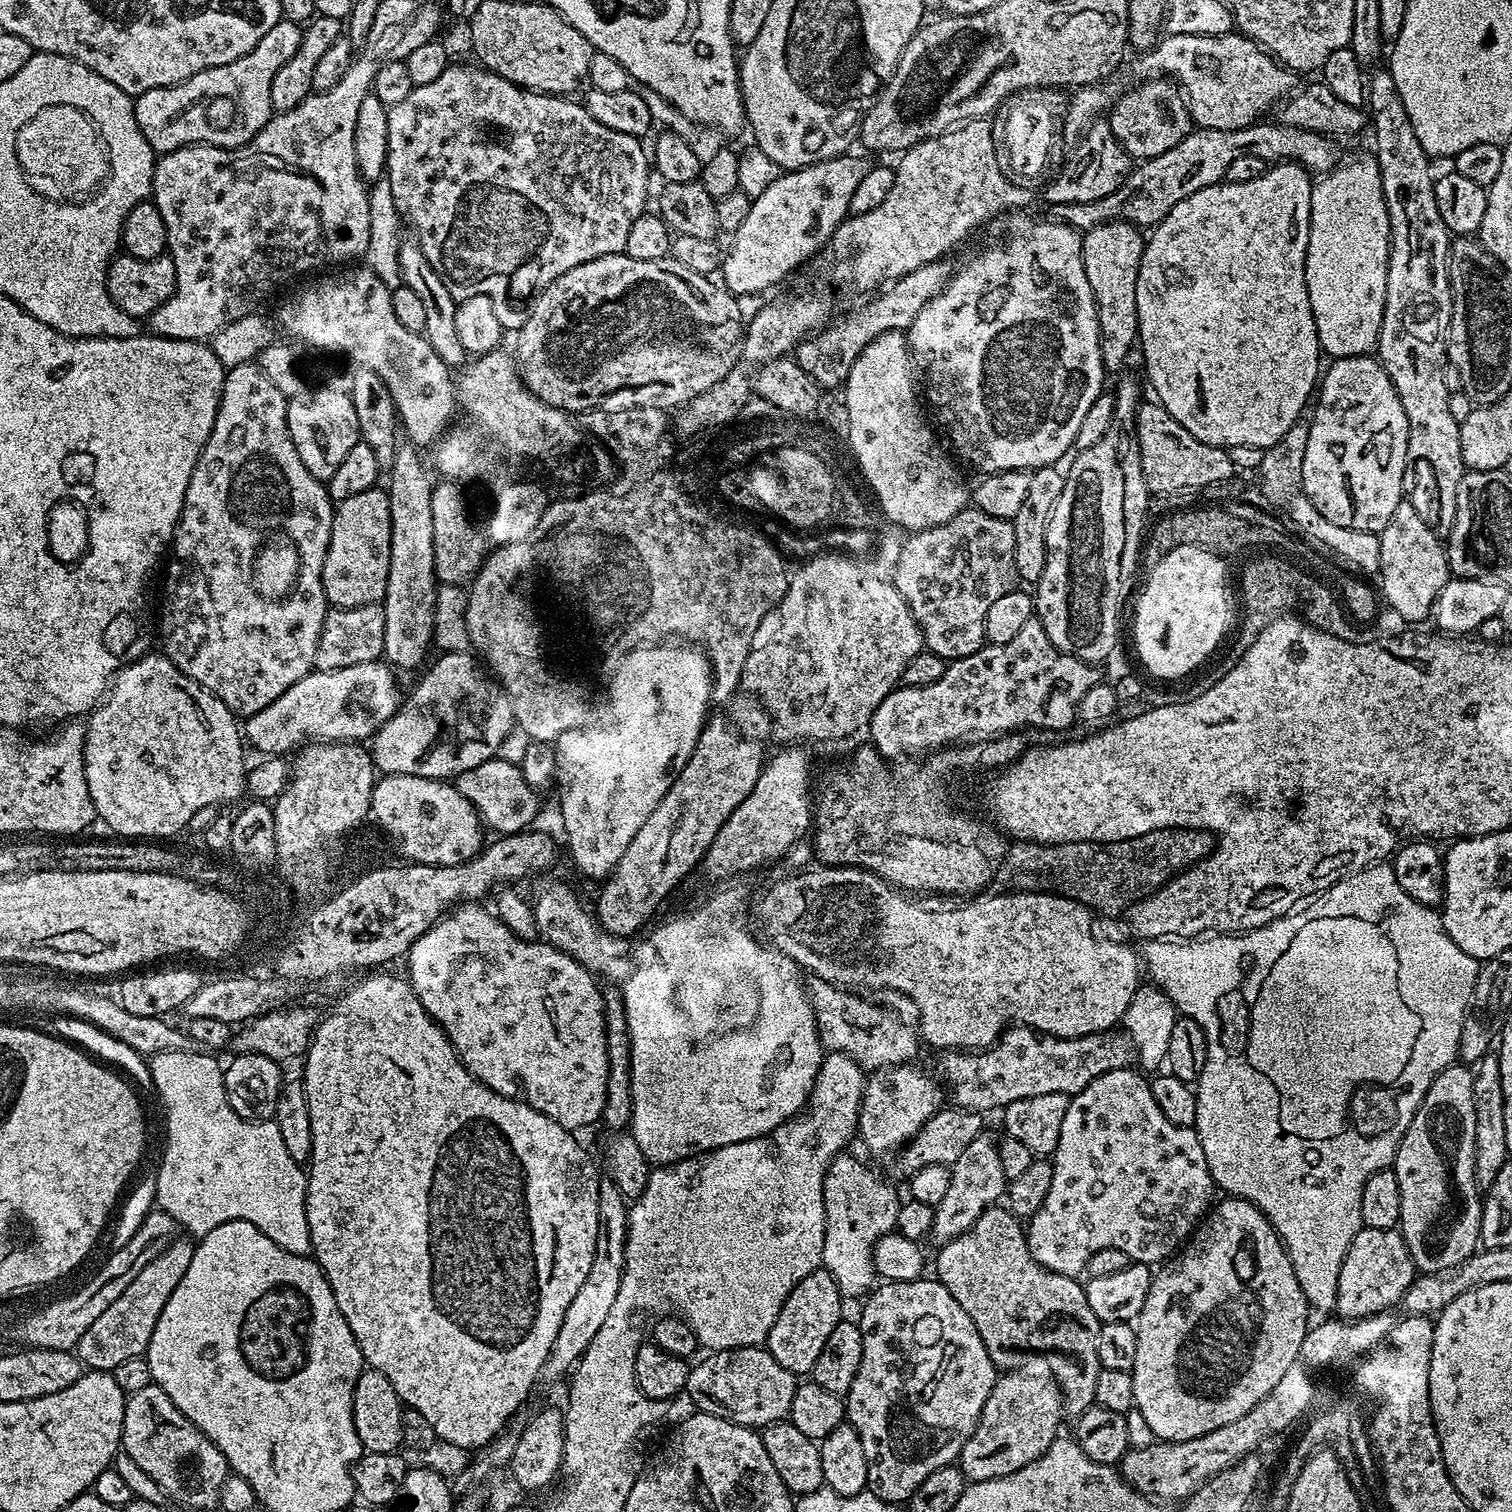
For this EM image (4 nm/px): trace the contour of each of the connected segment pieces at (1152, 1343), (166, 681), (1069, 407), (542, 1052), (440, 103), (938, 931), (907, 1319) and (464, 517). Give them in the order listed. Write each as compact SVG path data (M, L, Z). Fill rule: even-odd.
M1224 1198L1224 1201L1219 1204L1220 1201L1200 1221L1182 1250L1177 1251L1159 1269L1161 1272L1157 1271L1153 1275L1150 1294L1146 1294L1146 1302L1134 1321L1138 1334L1138 1355L1134 1358L1134 1366L1131 1370L1134 1378L1135 1407L1142 1414L1142 1418L1146 1418L1150 1430L1154 1430L1157 1441L1198 1438L1202 1434L1210 1434L1210 1430L1218 1430L1218 1426L1238 1422L1242 1414L1250 1414L1250 1410L1254 1410L1254 1406L1258 1406L1258 1402L1262 1402L1262 1398L1266 1398L1266 1394L1270 1394L1270 1390L1278 1386L1282 1374L1286 1374L1290 1362L1294 1362L1294 1357L1302 1346L1302 1338L1306 1338L1310 1327L1308 1299L1306 1294L1302 1294L1302 1286L1298 1286L1298 1274L1294 1274L1294 1266L1290 1262L1288 1252L1272 1223L1265 1218L1262 1210L1258 1210L1258 1206L1254 1206L1248 1200Z
M145 654L140 659L132 661L131 664L124 665L116 673L110 684L110 691L87 717L84 730L86 786L90 786L90 798L96 807L97 817L102 821L102 824L104 820L105 826L112 831L109 833L120 838L168 838L164 836L172 836L175 832L182 830L184 832L188 828L190 816L197 813L202 806L209 806L211 803L220 806L223 805L223 800L236 800L239 796L245 795L245 745L242 743L242 728L237 717L211 690L204 688L198 682L194 682L188 676L184 676L182 670L178 670L178 666L174 666L174 662L170 662L167 656L163 654L152 655Z
M1055 219L1040 220L1037 224L1028 224L1021 232L1009 238L1008 244L996 244L977 256L972 256L964 265L951 273L950 279L939 292L933 296L922 310L918 310L918 318L906 330L910 355L919 379L922 381L922 392L932 403L938 419L944 423L948 431L947 443L956 447L955 455L973 464L980 474L1009 472L1026 468L1035 470L1055 465L1068 451L1073 451L1078 429L1082 426L1082 418L1090 411L1094 398L1105 391L1106 373L1100 350L1100 327L1096 313L1096 299L1090 290L1090 282L1086 282L1086 270L1082 262L1082 236L1077 229Z
M465 902L440 917L426 934L422 934L408 947L407 979L410 981L418 1002L422 1002L430 1018L436 1021L448 1036L448 1041L454 1046L456 1055L460 1057L474 1078L478 1078L490 1090L502 1094L511 1100L521 1100L534 1110L546 1114L546 1118L554 1118L558 1126L569 1130L584 1128L601 1119L604 1115L606 1102L606 1082L608 1081L608 1055L606 1054L606 1034L604 1033L604 995L597 977L587 972L583 966L576 963L572 956L560 952L553 944L547 942L529 942L518 938L491 911L488 912L476 902Z
M449 63L442 70L436 81L426 85L415 85L402 102L388 108L388 125L390 138L388 139L388 162L386 165L386 179L390 182L390 194L394 194L394 206L401 217L413 228L414 239L420 245L422 254L426 254L426 262L430 262L432 269L442 278L446 290L457 302L475 296L489 296L494 302L494 310L501 318L508 315L520 303L531 301L547 284L554 282L566 270L574 270L574 266L582 266L594 258L615 256L623 253L626 237L630 234L630 226L634 226L634 218L645 215L644 203L648 200L648 172L650 176L650 156L643 148L641 137L630 134L618 134L618 130L610 130L610 126L602 126L598 118L589 114L583 103L572 101L560 94L547 92L529 92L526 88L519 88L502 78L497 72L479 63L456 64ZM483 128L501 128L508 137L504 144L496 140L487 140Z
M816 866L813 872L800 872L797 876L784 876L776 880L757 900L754 900L754 916L760 919L760 928L769 936L772 947L782 954L788 955L801 969L809 968L817 980L825 980L836 987L857 994L872 994L875 988L889 988L892 992L901 992L912 999L914 1007L920 1011L918 1032L928 1044L939 1050L983 1050L992 1047L1000 1039L1002 1033L1015 1022L1020 1026L1031 1026L1037 1033L1062 1038L1078 1038L1095 1032L1107 1032L1115 1029L1123 1021L1126 1006L1130 1006L1130 998L1134 998L1136 989L1142 983L1142 960L1132 949L1131 943L1119 944L1108 942L1096 936L1092 929L1094 913L1092 909L1077 900L1071 900L1055 892L1021 892L1008 890L1005 896L981 895L969 899L961 908L944 908L935 912L932 908L923 908L915 904L903 891L897 890L887 880L876 876L873 872L865 872L862 868L833 868Z
M921 1278L910 1282L894 1280L881 1283L879 1286L880 1289L876 1288L864 1300L862 1318L859 1322L864 1353L862 1354L862 1366L858 1366L858 1374L854 1378L854 1386L850 1386L846 1397L846 1420L858 1430L858 1438L862 1438L862 1450L866 1450L867 1491L882 1498L887 1504L903 1505L914 1494L914 1490L918 1490L918 1486L922 1486L922 1482L926 1482L926 1478L930 1478L930 1474L934 1474L934 1470L946 1467L959 1457L962 1446L966 1446L970 1434L974 1434L974 1430L978 1426L980 1415L986 1406L986 1398L990 1398L990 1390L996 1385L998 1369L992 1363L990 1354L986 1350L974 1322L970 1322L970 1314L966 1314L966 1310L962 1310L962 1306L958 1306L958 1302L954 1302L954 1294L950 1294L950 1290L946 1290L946 1286L942 1286L939 1280L935 1278Z
M440 482L433 487L430 514L434 514L434 570L441 585L464 586L475 577L484 563L486 536L472 517L468 496L456 482Z

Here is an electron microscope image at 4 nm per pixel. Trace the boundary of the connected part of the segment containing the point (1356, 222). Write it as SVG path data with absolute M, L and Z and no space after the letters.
M1362 154L1350 161L1343 161L1336 165L1331 172L1325 173L1318 181L1313 183L1310 208L1310 238L1306 250L1306 290L1310 294L1310 310L1314 310L1314 326L1320 339L1321 349L1329 352L1329 357L1366 356L1375 349L1382 326L1383 307L1386 306L1387 266L1389 264L1391 228L1387 204L1383 194L1381 172L1375 155Z

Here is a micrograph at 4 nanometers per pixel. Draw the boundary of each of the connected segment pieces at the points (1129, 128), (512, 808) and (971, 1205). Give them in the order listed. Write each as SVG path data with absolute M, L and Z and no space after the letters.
M1148 78L1132 88L1116 104L1110 115L1114 138L1128 155L1143 162L1158 154L1166 154L1170 146L1178 146L1182 138L1193 131L1192 116L1188 113L1186 97L1179 84L1171 78Z
M497 758L461 772L455 777L454 786L460 791L462 798L466 798L476 807L481 821L489 829L492 827L496 834L525 831L531 825L528 823L535 818L536 811L540 808L539 802L536 801L537 789L527 784L521 769L517 765Z
M981 1134L974 1138L974 1142L970 1142L970 1146L966 1146L965 1152L958 1157L958 1162L950 1166L950 1186L946 1190L946 1195L942 1197L942 1202L935 1207L934 1226L930 1233L931 1239L936 1239L937 1245L950 1242L958 1238L958 1234L970 1230L970 1226L978 1222L982 1213L993 1207L999 1201L996 1199L999 1196L1001 1199L1007 1191L1005 1168L1002 1166L997 1137L988 1135Z

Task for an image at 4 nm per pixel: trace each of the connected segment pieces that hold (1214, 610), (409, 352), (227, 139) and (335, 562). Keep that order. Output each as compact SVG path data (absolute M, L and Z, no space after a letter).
M1176 544L1172 547L1170 550L1170 554L1166 554L1166 558L1162 558L1162 562L1158 562L1158 566L1154 566L1150 569L1150 571L1147 573L1148 575L1148 585L1144 588L1144 593L1140 596L1140 601L1136 604L1136 617L1132 620L1132 636L1134 639L1136 639L1136 656L1138 659L1141 660L1142 663L1144 663L1144 668L1146 671L1149 672L1152 676L1157 676L1158 679L1160 679L1160 682L1166 682L1162 680L1176 680L1179 678L1179 676L1184 676L1187 674L1187 672L1192 672L1195 670L1196 667L1199 666L1200 663L1203 662L1204 659L1207 658L1208 655L1211 654L1212 651L1215 650L1216 647L1220 644L1220 639L1224 636L1224 631L1228 628L1228 572L1226 569L1224 569L1225 561L1221 559L1221 557L1217 556L1214 552L1208 552L1205 548L1199 548L1198 546L1186 546L1185 544Z
M348 266L343 270L336 270L333 276L324 276L328 274L320 274L315 277L317 278L313 284L308 284L305 286L301 292L296 292L280 309L276 312L275 323L285 328L290 335L293 336L291 339L293 341L301 340L304 344L309 344L312 348L320 348L324 352L342 352L345 356L351 358L353 365L369 368L374 370L374 374L378 374L378 378L382 378L382 382L386 386L386 390L390 390L390 398L396 404L396 414L399 420L399 423L402 425L403 431L404 428L408 431L407 439L411 443L417 446L423 446L423 444L431 445L433 441L437 439L453 423L452 415L457 415L458 412L458 388L454 383L454 376L451 376L449 365L446 365L442 362L442 358L438 358L438 354L434 354L434 350L430 346L427 336L419 332L411 332L406 330L406 326L402 326L402 322L398 322L398 318L394 318L394 302L392 301L392 289L387 288L385 284L376 277L376 273L372 271L371 268L367 266L361 266L361 268L352 268L356 266Z
M281 18L277 24L270 26L270 30L266 30L266 34L262 34L258 46L254 46L254 50L250 50L242 58L217 68L203 68L201 72L186 78L180 84L146 90L141 96L135 97L136 121L146 142L150 142L152 151L163 154L185 148L187 144L213 144L215 148L241 148L244 144L252 143L253 138L263 130L266 122L274 115L270 102L270 82L274 82L274 74L278 74L278 69L285 62L290 62L294 50L298 50L301 31L301 25Z
M377 486L370 490L362 490L362 494L354 494L354 498L346 498L335 505L332 513L332 529L330 530L330 542L326 550L326 558L322 566L320 581L324 587L324 597L328 599L332 608L353 608L354 606L366 606L367 604L380 604L386 594L386 578L390 574L390 502L388 493L383 487Z

